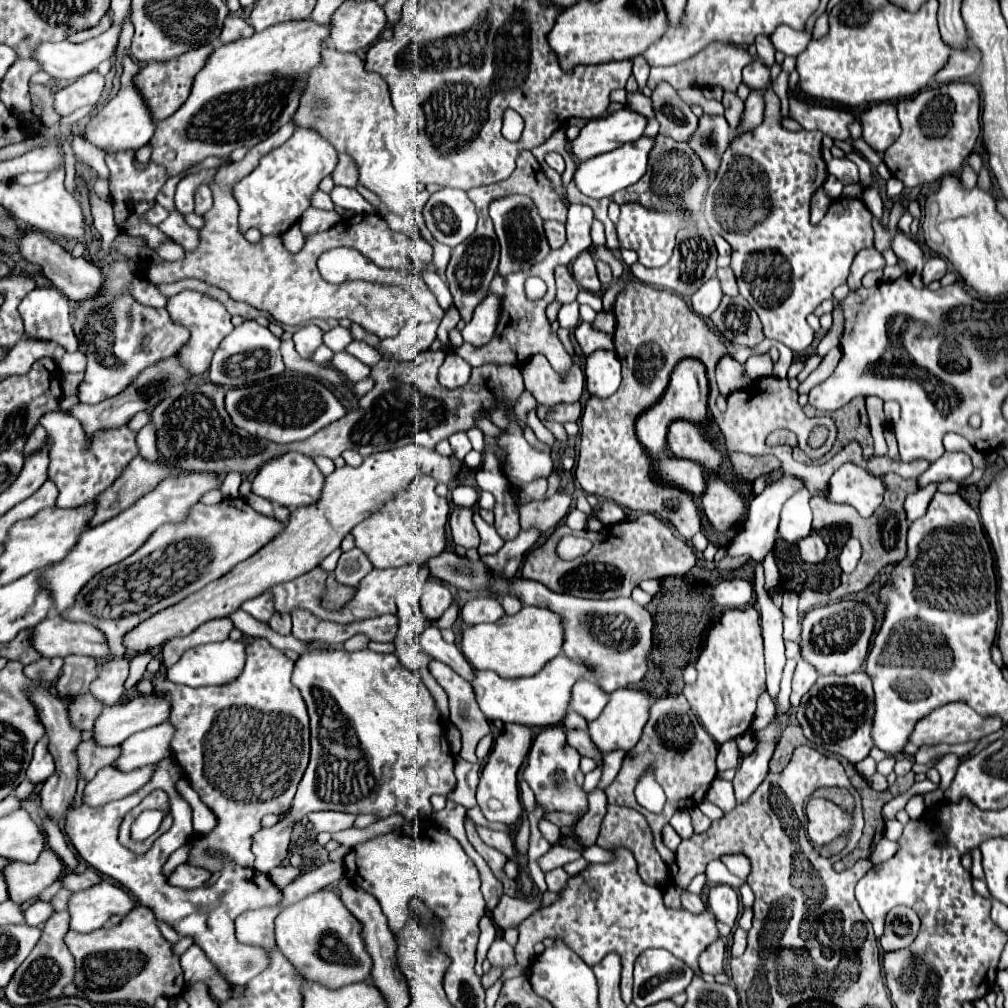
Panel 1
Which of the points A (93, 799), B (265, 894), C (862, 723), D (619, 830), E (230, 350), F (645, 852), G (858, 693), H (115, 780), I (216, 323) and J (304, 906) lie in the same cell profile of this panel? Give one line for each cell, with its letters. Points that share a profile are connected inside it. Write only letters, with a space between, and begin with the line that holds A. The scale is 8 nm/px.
A H
B
C G
D F
E
I
J

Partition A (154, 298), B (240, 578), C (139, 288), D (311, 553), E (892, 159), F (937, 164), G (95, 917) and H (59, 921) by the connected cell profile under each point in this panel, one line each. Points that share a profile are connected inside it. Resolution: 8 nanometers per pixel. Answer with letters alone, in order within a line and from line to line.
A C
B D
E F
G
H

